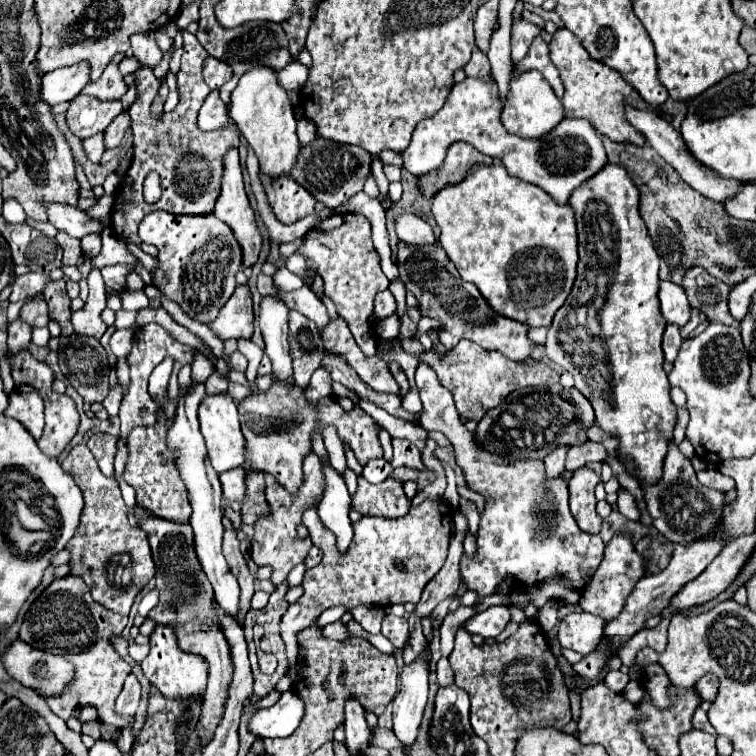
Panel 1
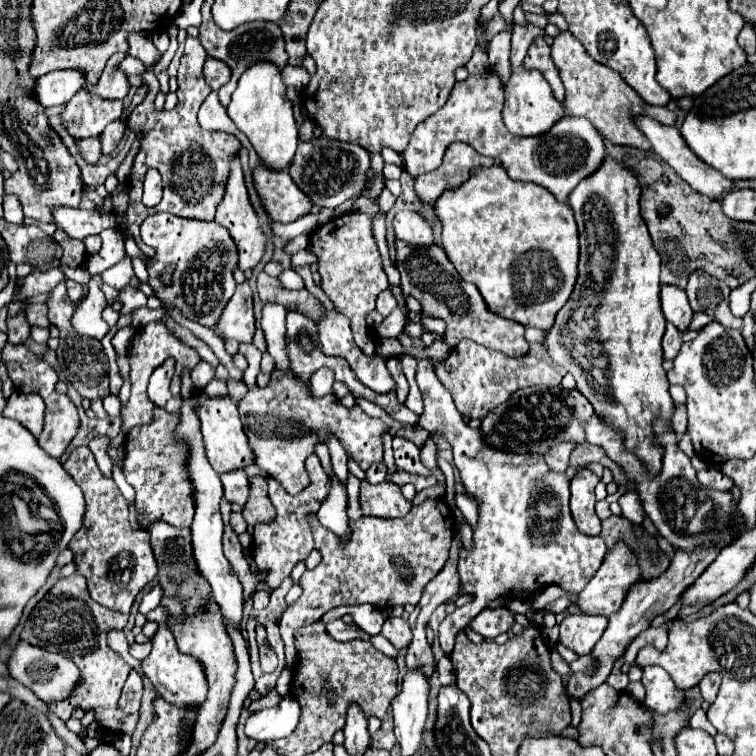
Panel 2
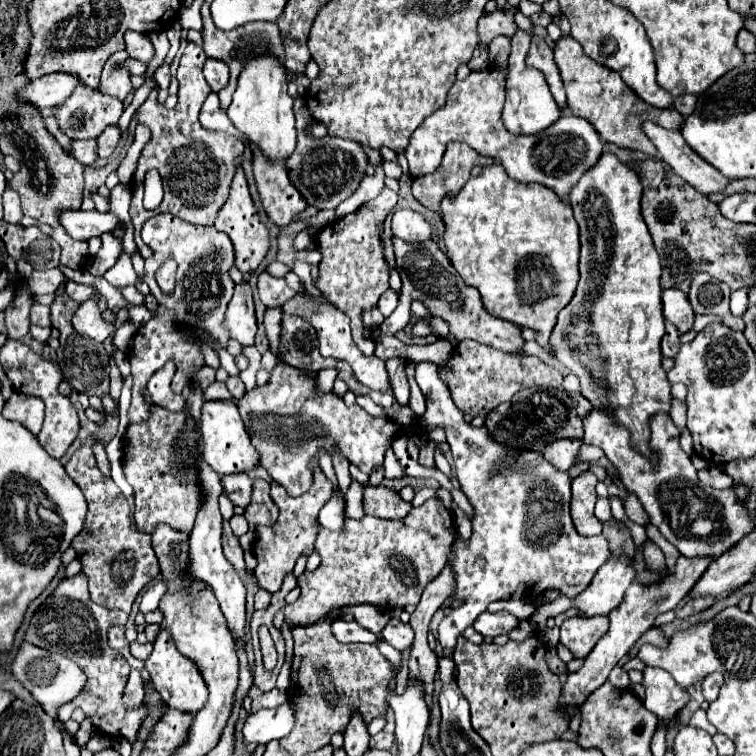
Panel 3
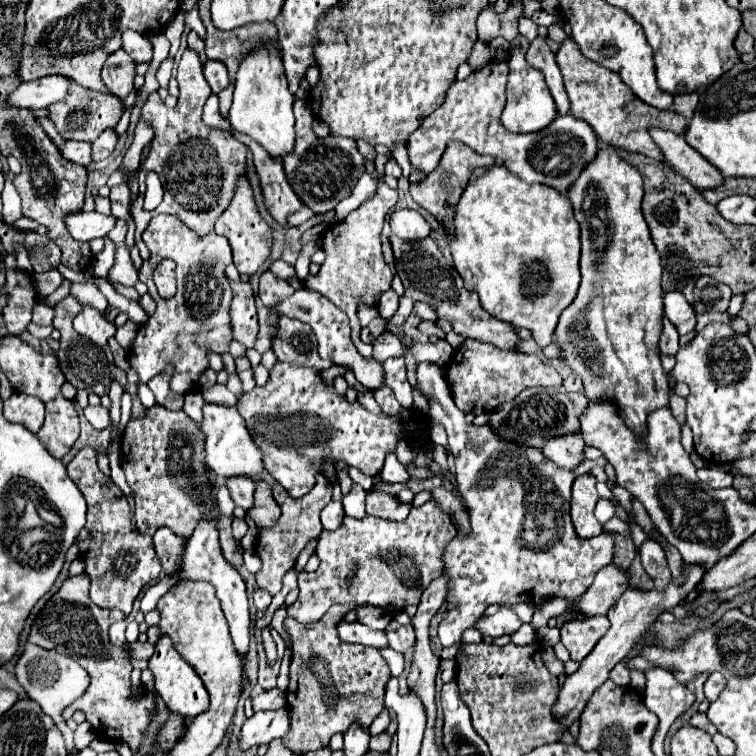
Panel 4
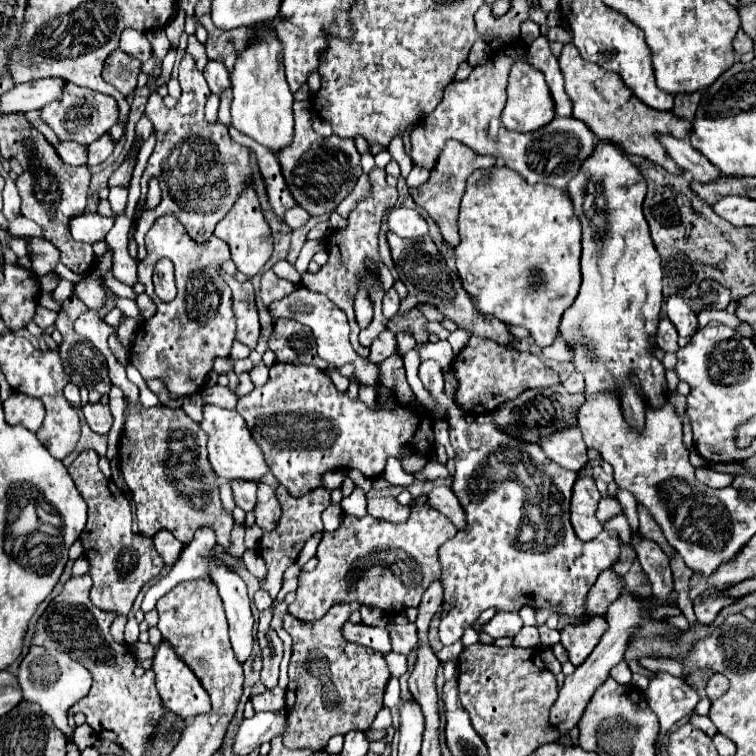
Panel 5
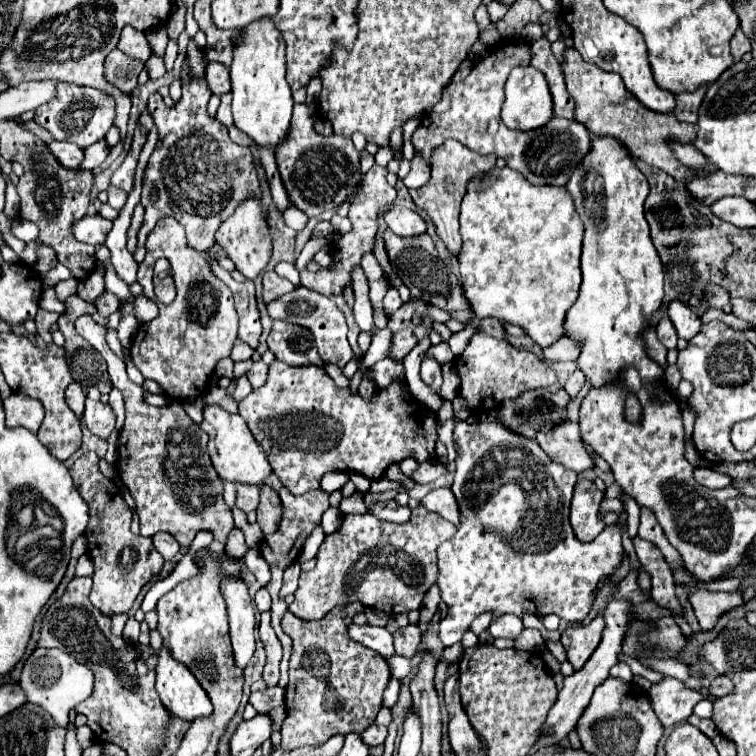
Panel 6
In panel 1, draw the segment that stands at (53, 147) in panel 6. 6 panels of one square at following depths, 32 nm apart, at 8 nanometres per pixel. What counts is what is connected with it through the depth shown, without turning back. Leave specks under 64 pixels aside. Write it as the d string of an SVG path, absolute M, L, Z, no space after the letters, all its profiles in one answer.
M96 134L92 138L82 140L82 148L84 148L84 152L86 152L90 162L100 162L100 158L104 154L104 136Z

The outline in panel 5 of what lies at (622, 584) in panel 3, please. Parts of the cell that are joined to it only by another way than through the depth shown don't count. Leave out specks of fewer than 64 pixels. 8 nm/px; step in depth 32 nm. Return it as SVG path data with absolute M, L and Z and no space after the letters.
M614 570L602 572L600 580L594 584L592 592L588 594L588 614L604 614L608 604L612 604L612 600L616 600L622 592L622 584L624 578L618 576Z

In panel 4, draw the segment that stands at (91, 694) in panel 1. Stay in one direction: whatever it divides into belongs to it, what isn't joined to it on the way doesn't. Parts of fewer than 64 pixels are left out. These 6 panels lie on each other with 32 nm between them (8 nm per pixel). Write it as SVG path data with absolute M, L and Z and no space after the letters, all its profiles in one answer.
M86 574L70 576L60 588L60 592L48 600L44 610L34 620L30 642L42 648L54 648L62 654L72 656L92 678L88 692L80 696L80 700L76 700L72 706L68 706L68 712L64 712L64 718L68 720L72 712L82 710L90 726L102 738L126 742L132 754L136 754L140 748L140 740L148 730L150 718L154 716L154 710L156 710L154 688L144 688L142 696L138 700L132 700L134 690L130 680L130 672L132 672L130 654L124 648L112 646L108 636L110 624L124 620L124 614L96 608L96 604L92 604L88 596L88 586L90 586L90 578Z

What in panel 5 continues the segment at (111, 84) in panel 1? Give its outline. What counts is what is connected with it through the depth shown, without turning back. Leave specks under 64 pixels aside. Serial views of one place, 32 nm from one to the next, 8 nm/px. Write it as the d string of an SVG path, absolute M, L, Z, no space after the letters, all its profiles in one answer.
M114 50L104 64L104 80L118 88L124 96L130 96L130 92L136 88L140 66L140 60L128 56L126 52Z

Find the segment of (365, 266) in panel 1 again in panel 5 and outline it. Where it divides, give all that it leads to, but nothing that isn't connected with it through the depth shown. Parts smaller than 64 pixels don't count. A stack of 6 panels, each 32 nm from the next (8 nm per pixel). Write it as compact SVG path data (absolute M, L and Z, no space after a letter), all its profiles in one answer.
M374 166L368 172L368 180L370 180L370 194L366 198L362 198L356 204L356 208L352 208L352 212L348 216L350 226L346 230L336 230L328 240L328 252L330 252L328 264L322 266L322 270L316 272L316 274L310 274L310 272L302 274L302 286L306 286L308 290L316 290L320 294L326 294L342 312L346 312L348 324L350 324L350 340L356 340L356 352L360 356L368 356L368 352L370 352L368 348L362 348L359 343L360 328L358 328L356 318L354 318L354 294L358 290L360 278L362 278L362 282L366 284L368 290L370 290L370 284L372 284L372 278L364 268L364 258L370 256L378 264L378 268L380 268L380 278L378 280L384 286L384 290L388 290L394 284L394 278L392 278L390 270L378 258L378 232L380 232L380 222L384 218L384 212L388 212L394 206L398 192L396 192L396 188L390 188L386 184L384 168Z

